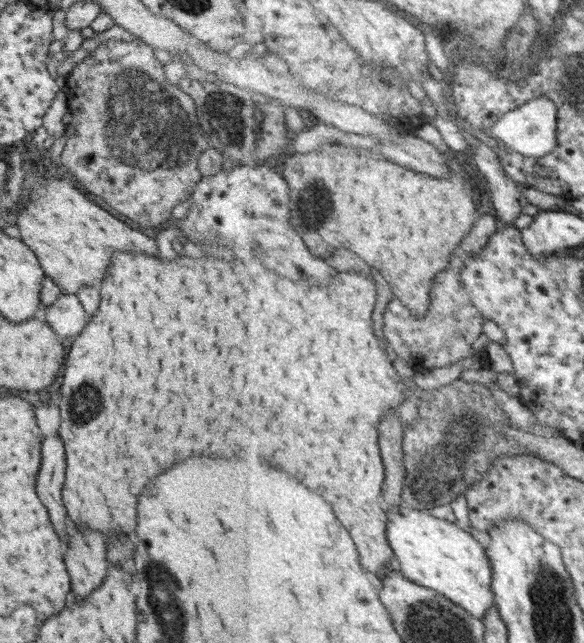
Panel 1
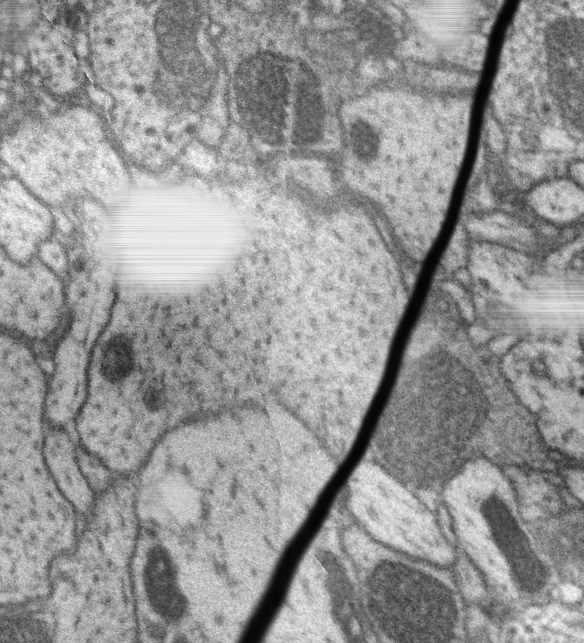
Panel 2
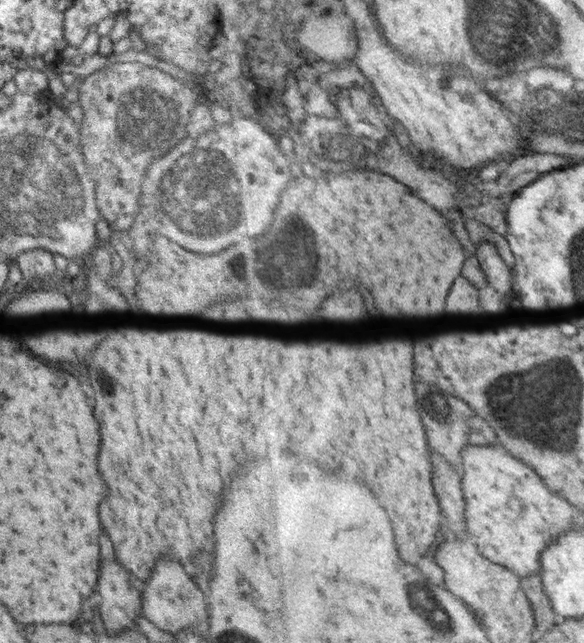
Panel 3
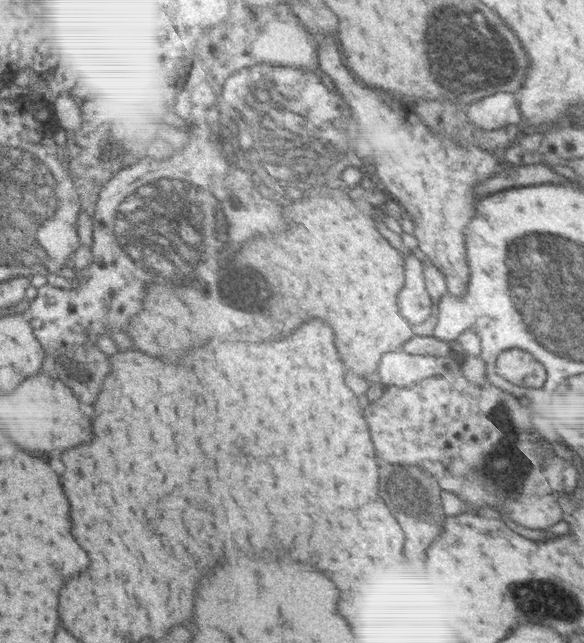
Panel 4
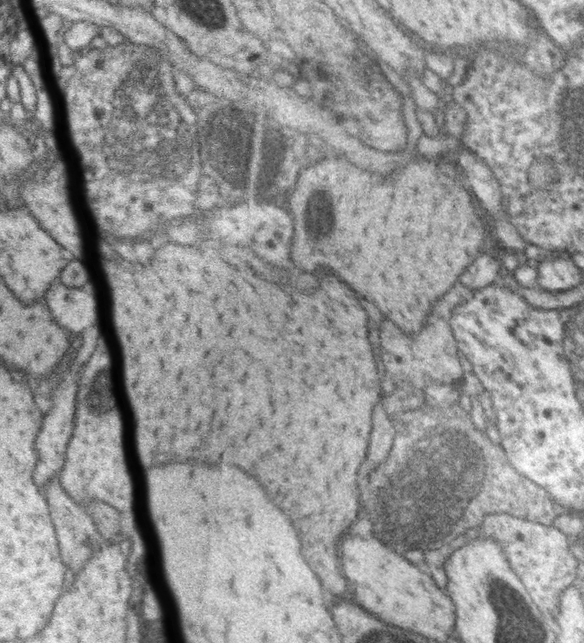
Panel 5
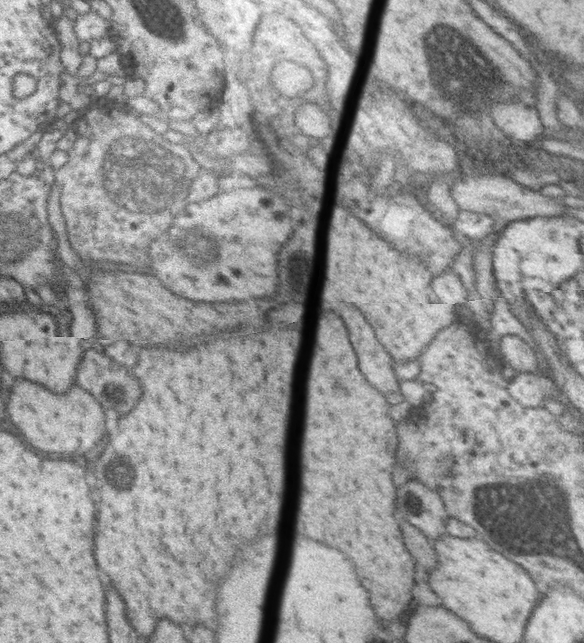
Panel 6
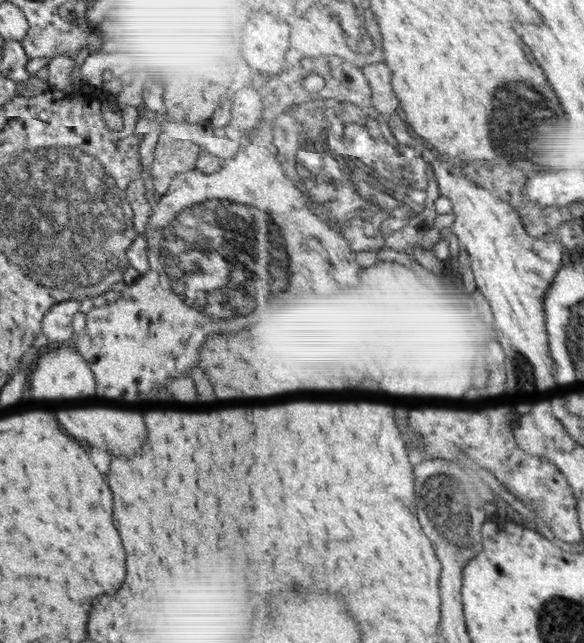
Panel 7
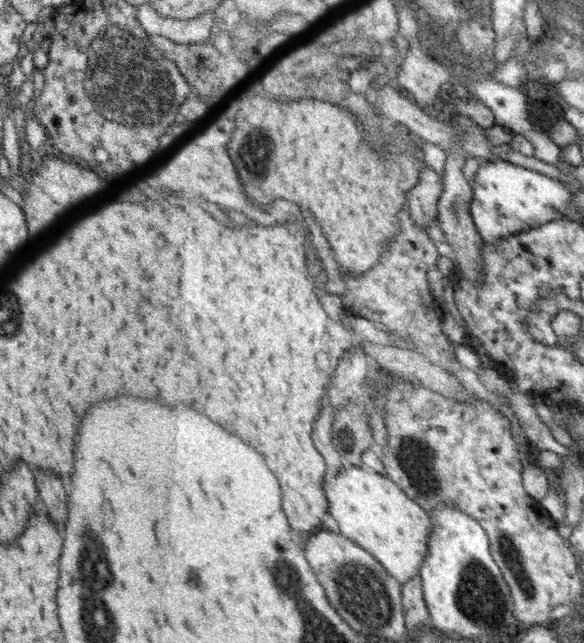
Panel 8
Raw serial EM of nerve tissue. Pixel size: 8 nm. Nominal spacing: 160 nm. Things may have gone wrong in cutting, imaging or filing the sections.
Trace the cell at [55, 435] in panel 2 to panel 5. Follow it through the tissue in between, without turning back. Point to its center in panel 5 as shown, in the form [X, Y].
[78, 539]

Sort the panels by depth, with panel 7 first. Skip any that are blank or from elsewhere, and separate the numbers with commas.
7, 4, 3, 6, 8, 1, 5, 2

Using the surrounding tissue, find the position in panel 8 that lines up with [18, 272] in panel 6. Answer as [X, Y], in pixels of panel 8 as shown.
[5, 172]

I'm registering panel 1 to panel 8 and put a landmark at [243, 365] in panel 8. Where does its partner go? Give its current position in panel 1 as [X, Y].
[309, 431]

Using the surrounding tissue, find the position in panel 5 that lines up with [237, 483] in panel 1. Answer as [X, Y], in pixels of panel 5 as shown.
[203, 511]

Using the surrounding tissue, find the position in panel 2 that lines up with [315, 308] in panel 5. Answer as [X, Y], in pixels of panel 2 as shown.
[355, 263]

